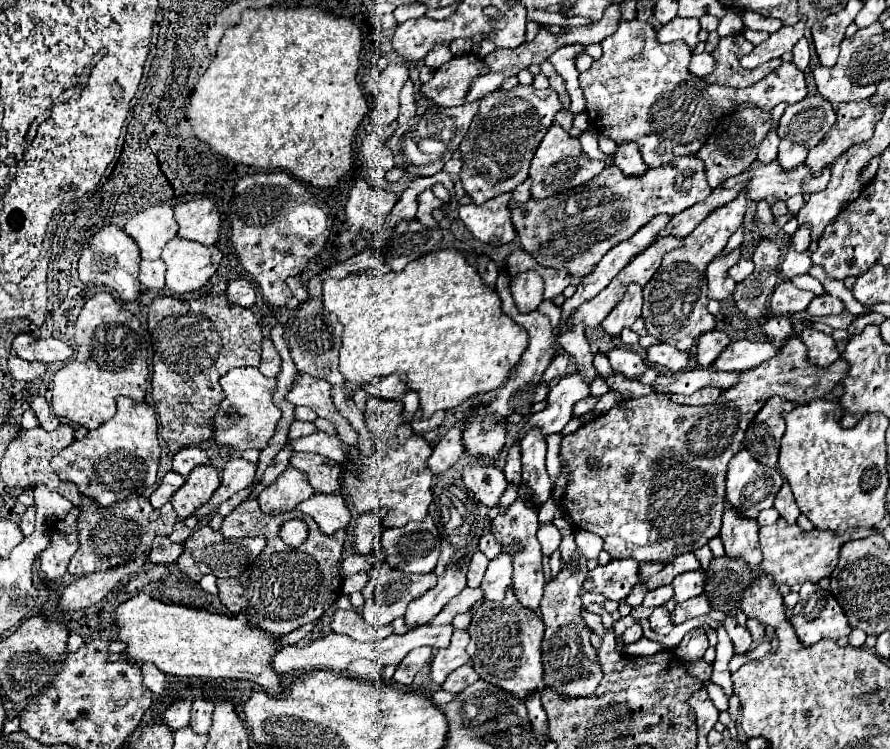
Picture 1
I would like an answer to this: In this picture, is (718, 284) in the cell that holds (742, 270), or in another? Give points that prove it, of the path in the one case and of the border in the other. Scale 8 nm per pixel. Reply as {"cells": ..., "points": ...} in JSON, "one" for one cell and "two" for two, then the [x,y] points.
{"cells":"two","points":[[737,283],[729,277],[728,272],[735,263],[739,262],[739,259],[744,254]]}

